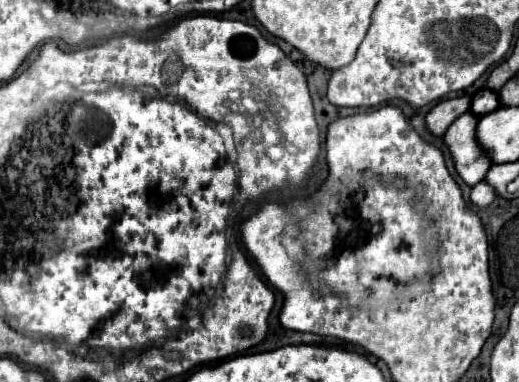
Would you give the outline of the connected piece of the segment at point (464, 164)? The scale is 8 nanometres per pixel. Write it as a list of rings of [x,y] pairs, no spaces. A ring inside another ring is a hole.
[[[465,112],[449,126],[443,136],[443,142],[453,158],[455,170],[467,186],[475,186],[477,182],[481,182],[491,168],[489,162],[485,162],[485,154],[477,150],[477,142],[473,142],[473,126],[477,126],[477,116]]]

